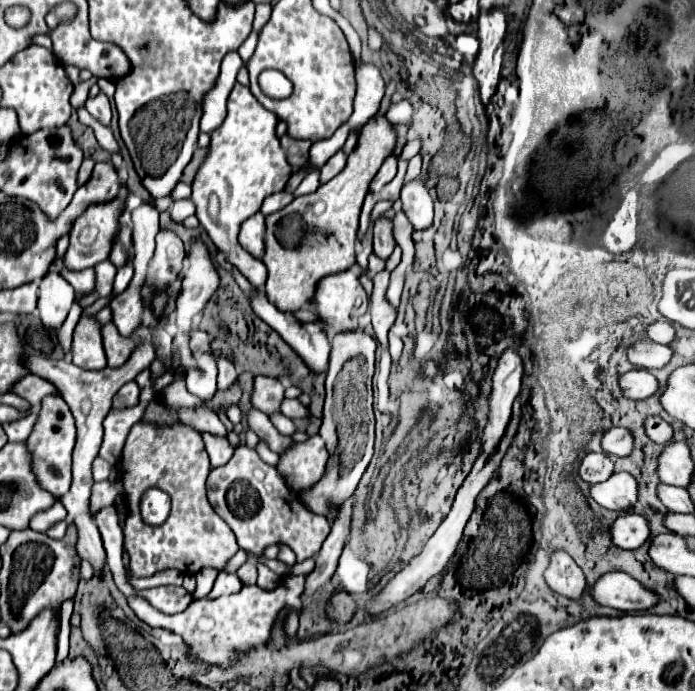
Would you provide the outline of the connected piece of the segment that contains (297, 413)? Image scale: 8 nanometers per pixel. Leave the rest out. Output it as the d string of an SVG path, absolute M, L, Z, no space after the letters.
M283 399L281 401L281 413L289 419L297 419L297 417L307 417L307 407L301 405L297 399Z

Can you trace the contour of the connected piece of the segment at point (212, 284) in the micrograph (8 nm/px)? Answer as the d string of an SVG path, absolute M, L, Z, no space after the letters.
M193 241L189 247L189 265L185 269L185 279L177 297L178 332L173 338L177 354L184 356L188 350L191 321L203 311L205 303L219 287L217 271L209 259L207 247L201 241Z

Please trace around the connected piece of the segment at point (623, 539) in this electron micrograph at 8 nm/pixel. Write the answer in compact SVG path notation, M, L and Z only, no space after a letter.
M625 513L611 523L611 539L613 545L621 549L637 549L649 537L649 525L643 515Z

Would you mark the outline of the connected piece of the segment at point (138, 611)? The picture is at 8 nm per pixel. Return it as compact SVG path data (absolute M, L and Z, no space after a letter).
M289 575L289 585L281 585L273 591L263 591L257 585L245 585L239 593L235 595L221 595L217 599L199 599L189 603L187 611L175 613L175 615L165 615L151 607L143 597L133 595L127 597L129 607L135 611L135 615L145 621L149 627L165 627L173 631L175 635L181 635L181 639L193 647L193 651L199 655L201 661L217 663L221 667L229 667L231 663L229 657L233 659L237 647L261 647L269 641L271 627L277 619L277 613L285 607L289 607L291 601L299 599L303 593L303 583L305 575Z

